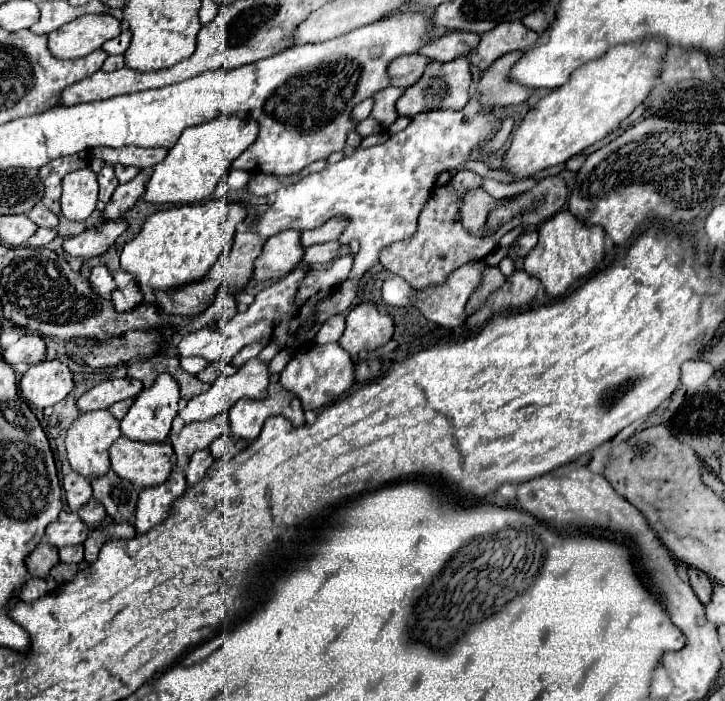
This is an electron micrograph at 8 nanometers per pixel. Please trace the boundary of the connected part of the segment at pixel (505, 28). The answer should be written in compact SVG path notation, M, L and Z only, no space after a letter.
M502 22L494 30L480 36L480 42L474 50L470 50L468 60L486 70L494 60L504 56L506 52L524 52L530 50L538 42L538 34L528 30L522 22Z

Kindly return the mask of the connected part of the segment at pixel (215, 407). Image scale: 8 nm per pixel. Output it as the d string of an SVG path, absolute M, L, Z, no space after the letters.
M258 356L256 358L250 358L236 374L232 376L220 376L208 392L202 392L194 398L190 398L184 408L180 410L180 416L186 422L198 422L198 420L210 420L214 418L216 414L228 410L230 406L234 406L242 396L244 398L256 398L256 400L262 400L266 398L266 388L268 388L268 364L262 362Z

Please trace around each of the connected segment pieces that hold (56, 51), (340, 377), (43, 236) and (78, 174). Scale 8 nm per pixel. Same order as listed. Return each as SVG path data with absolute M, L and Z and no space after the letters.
M84 14L76 20L60 26L58 30L48 34L48 48L56 58L80 58L94 50L98 50L106 40L116 38L122 32L122 22L112 14Z
M308 342L292 356L292 360L280 372L280 384L300 398L304 410L318 410L320 406L326 406L350 392L354 384L354 362L338 342L322 346L318 346L316 342Z
M38 228L36 234L28 240L28 244L34 246L34 248L40 248L40 246L46 246L48 242L52 242L54 238L56 238L56 230L52 230L52 228Z
M80 168L62 178L60 206L68 220L86 220L98 204L98 182L90 168Z

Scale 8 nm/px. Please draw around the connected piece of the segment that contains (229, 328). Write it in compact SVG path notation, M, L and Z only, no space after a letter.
M344 254L344 256L338 256L334 262L330 262L324 268L314 268L310 272L302 268L292 270L282 280L260 290L244 314L236 314L234 318L226 322L216 322L212 326L200 328L198 332L184 336L178 344L180 356L202 356L208 362L216 362L216 360L230 362L236 352L240 352L244 346L258 342L258 340L262 342L276 340L282 348L292 346L296 340L296 332L308 322L316 306L348 278L352 260L354 260L352 254Z

